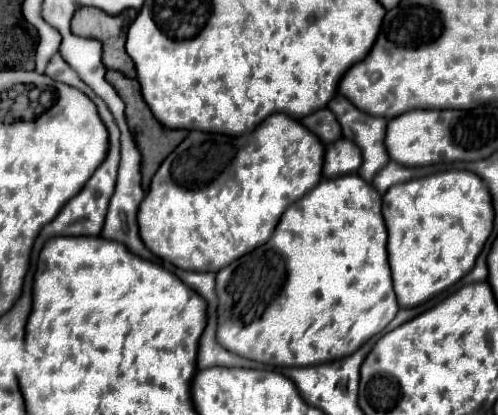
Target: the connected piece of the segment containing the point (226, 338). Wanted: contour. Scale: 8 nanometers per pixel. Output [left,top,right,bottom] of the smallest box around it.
[217,173,399,367]

